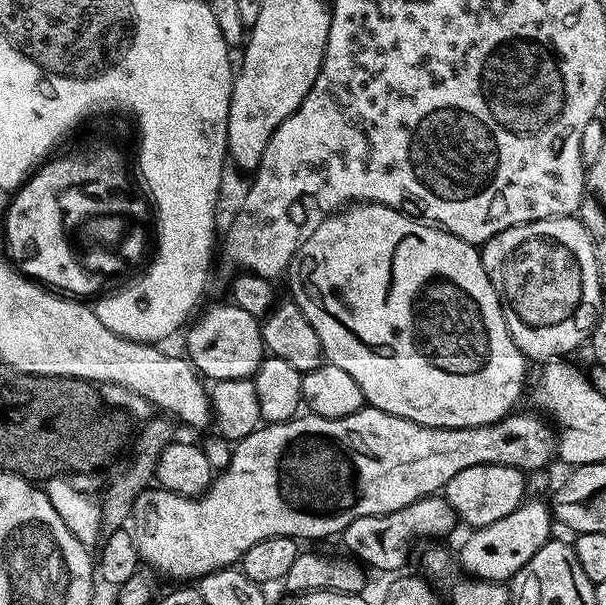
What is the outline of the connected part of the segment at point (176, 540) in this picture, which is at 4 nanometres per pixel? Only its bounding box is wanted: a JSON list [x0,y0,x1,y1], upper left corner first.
[133,407,556,583]

